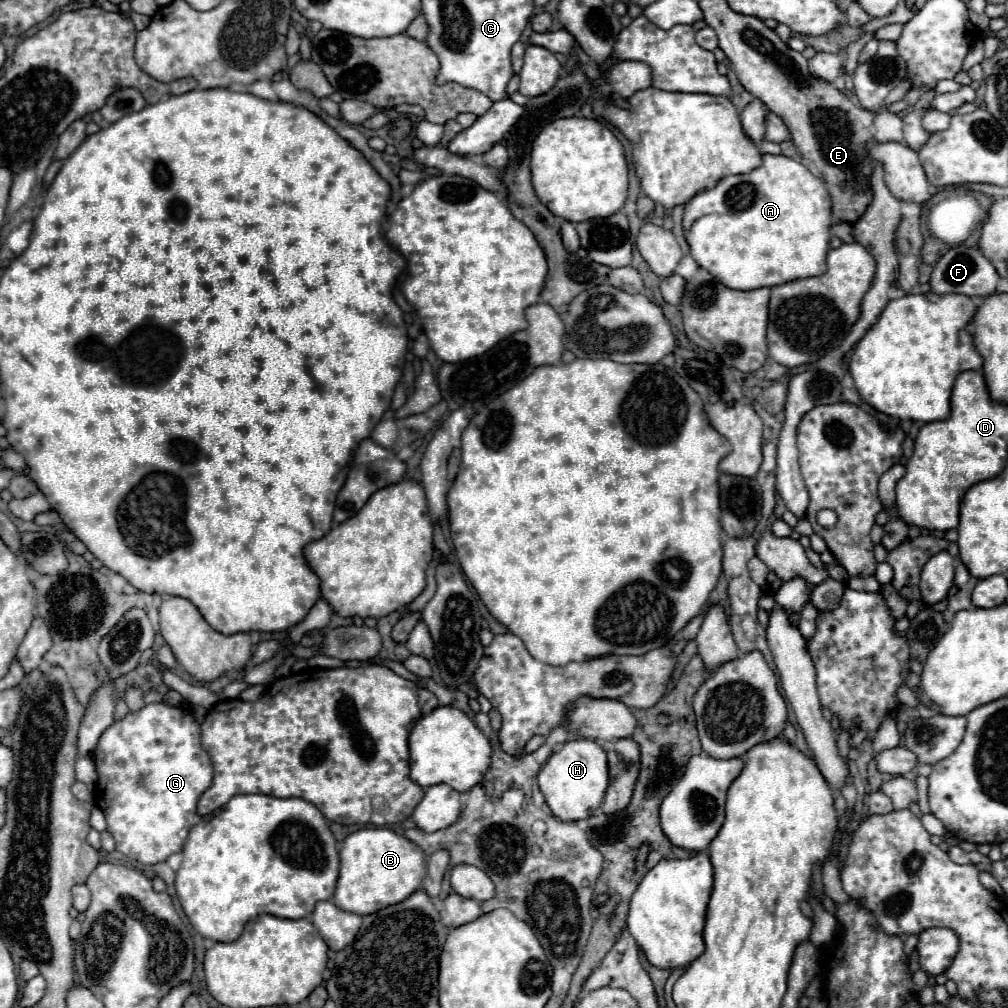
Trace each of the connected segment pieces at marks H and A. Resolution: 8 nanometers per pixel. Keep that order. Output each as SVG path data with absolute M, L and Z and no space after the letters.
M574 739L550 755L538 773L538 787L546 797L550 811L562 821L590 817L602 803L608 787L608 761L604 749L592 739Z
M764 155L762 157L762 165L750 173L744 175L728 175L724 177L714 189L702 191L698 193L692 201L688 201L684 205L684 237L690 245L690 255L696 259L696 263L704 269L708 269L712 273L712 277L716 277L720 283L728 285L730 289L742 289L742 291L750 291L750 289L760 289L760 287L774 287L774 285L782 285L794 279L804 279L804 277L816 277L820 273L826 271L826 253L830 249L830 225L832 225L832 199L830 193L824 185L824 181L816 175L812 175L802 163L784 157L784 155Z

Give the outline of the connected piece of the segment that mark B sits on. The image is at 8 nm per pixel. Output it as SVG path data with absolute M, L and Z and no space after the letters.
M384 827L358 829L348 835L340 849L340 877L332 903L356 915L376 913L388 905L408 899L420 889L426 875L426 855L420 847Z

